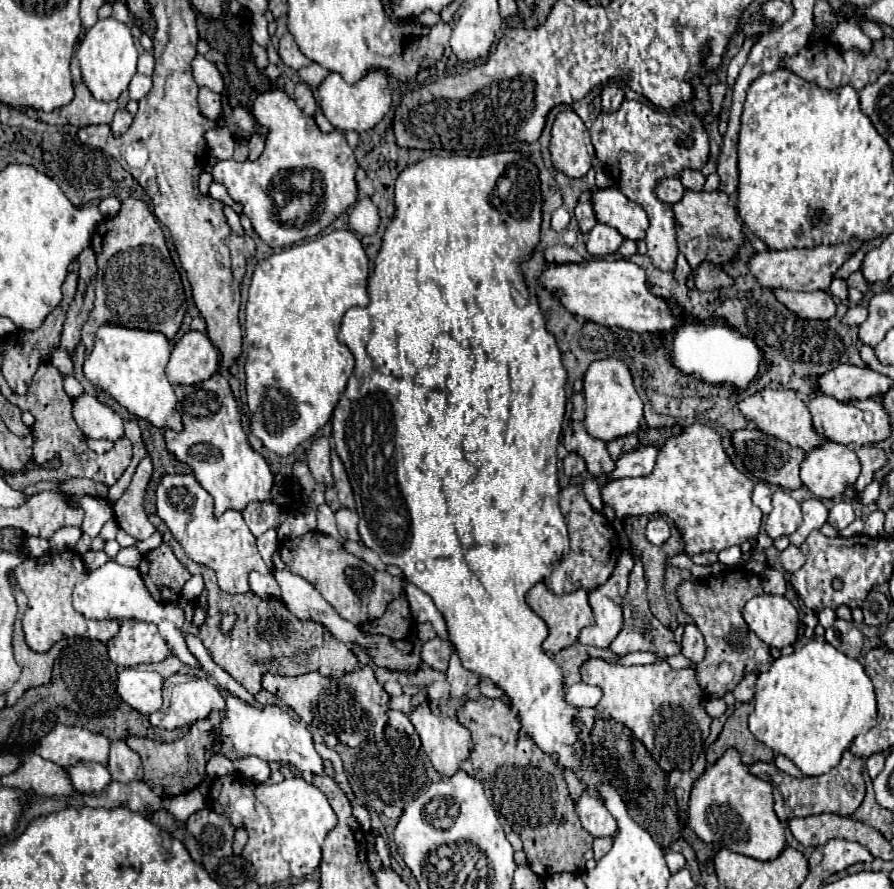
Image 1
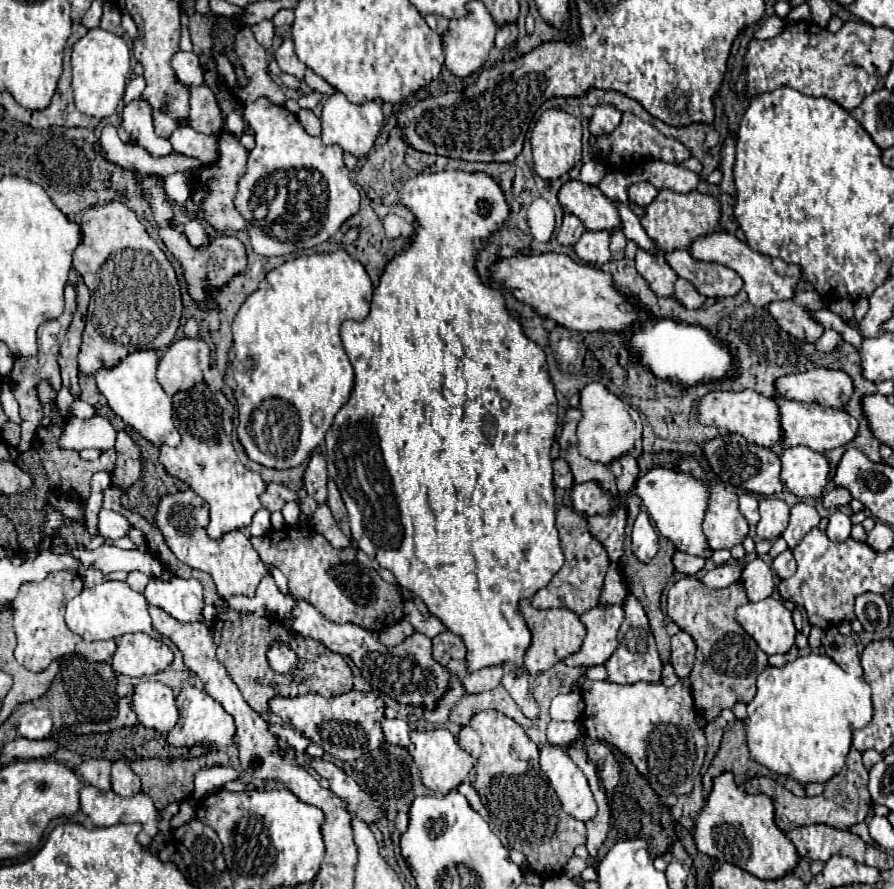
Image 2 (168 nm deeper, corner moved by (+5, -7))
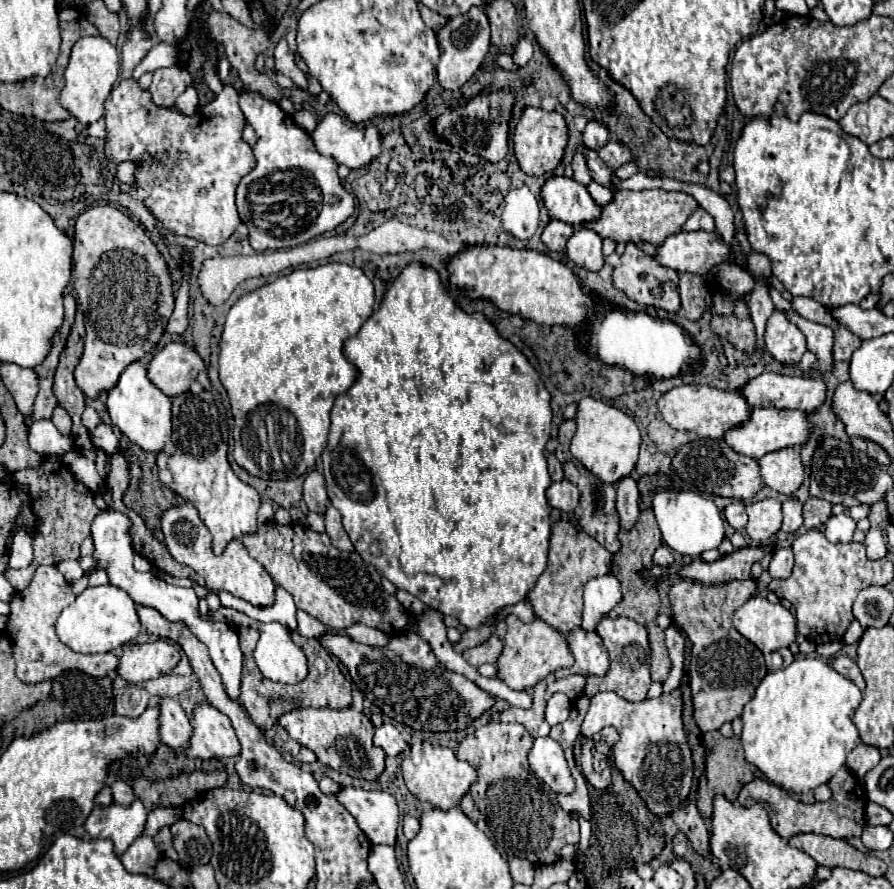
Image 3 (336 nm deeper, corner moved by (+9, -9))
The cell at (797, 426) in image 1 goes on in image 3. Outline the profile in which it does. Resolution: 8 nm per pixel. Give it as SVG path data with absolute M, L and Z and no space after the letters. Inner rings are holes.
M680 385L672 391L664 393L658 399L658 409L668 425L680 431L698 433L698 437L712 437L720 439L728 429L734 429L736 425L744 425L748 421L748 413L752 407L744 399L742 393L728 393L720 389L712 389L708 385Z

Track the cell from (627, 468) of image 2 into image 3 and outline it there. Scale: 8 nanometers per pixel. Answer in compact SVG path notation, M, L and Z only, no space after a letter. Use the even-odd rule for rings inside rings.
M630 475L628 477L622 477L616 483L616 491L618 491L616 509L618 509L618 515L620 515L620 527L630 529L636 523L638 513L640 513L640 509L638 509L640 493L638 493L636 481Z

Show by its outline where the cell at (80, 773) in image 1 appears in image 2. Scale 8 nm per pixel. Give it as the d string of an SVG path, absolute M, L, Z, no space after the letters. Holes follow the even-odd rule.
M84 785L80 791L80 809L92 819L96 827L142 823L142 831L136 839L144 847L158 833L156 807L146 793L138 793L124 799L114 791L96 791L96 787Z

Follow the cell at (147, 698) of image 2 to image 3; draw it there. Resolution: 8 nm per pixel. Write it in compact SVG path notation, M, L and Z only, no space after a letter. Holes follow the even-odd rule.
M160 697L158 705L160 709L160 739L168 747L180 751L188 745L190 739L190 721L180 707L180 703L174 697Z

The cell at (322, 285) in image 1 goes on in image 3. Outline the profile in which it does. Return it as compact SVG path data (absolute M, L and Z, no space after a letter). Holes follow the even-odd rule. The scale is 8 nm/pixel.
M326 263L320 267L308 267L308 269L296 269L284 277L278 277L274 283L268 283L244 297L238 299L238 303L228 311L222 341L220 341L220 381L228 391L230 397L230 409L234 415L234 461L244 467L250 475L262 477L262 479L294 479L308 469L314 467L314 461L320 457L322 449L326 447L328 431L330 431L330 411L334 405L334 399L342 393L346 393L354 379L356 379L356 367L346 361L342 355L342 343L346 337L356 335L362 323L372 315L374 311L374 287L372 281L364 275L362 269L346 265L346 263Z

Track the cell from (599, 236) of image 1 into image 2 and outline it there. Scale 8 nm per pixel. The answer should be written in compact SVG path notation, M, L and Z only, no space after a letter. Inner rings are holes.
M584 231L580 241L574 245L576 255L590 265L604 265L610 261L610 233L608 231Z

